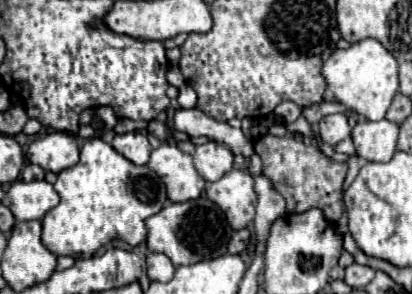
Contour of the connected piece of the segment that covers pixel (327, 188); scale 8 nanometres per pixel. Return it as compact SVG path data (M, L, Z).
M262 135L254 139L254 149L262 159L262 173L274 183L276 191L286 199L288 213L304 213L312 207L324 211L326 219L336 223L344 211L342 205L342 185L346 179L348 165L330 161L320 153L316 145L306 147L292 137Z

